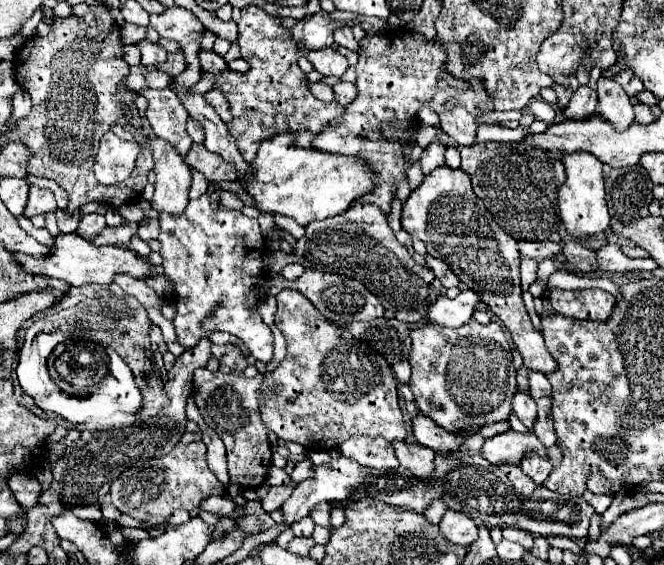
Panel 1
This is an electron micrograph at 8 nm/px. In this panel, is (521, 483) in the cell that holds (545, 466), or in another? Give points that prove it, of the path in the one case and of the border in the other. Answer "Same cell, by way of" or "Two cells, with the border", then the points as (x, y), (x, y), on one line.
Two cells, with the border (520, 466), (520, 469), (529, 478), (531, 478), (531, 480), (535, 482), (535, 484), (538, 486)

